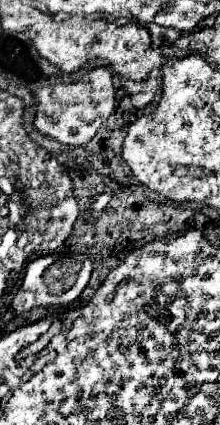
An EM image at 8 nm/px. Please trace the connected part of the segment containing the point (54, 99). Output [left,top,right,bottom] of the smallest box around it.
[35,68,115,146]

